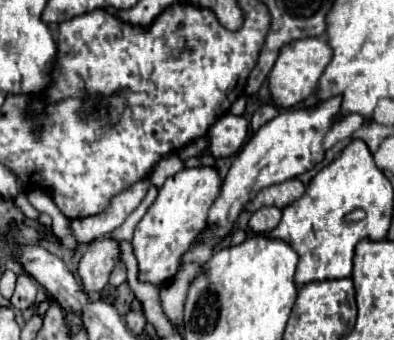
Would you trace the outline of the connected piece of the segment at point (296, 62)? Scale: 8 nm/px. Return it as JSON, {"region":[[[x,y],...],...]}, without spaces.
{"region":[[[302,38],[296,42],[290,42],[280,50],[280,56],[268,76],[272,100],[278,108],[292,108],[300,102],[304,102],[318,86],[318,80],[324,72],[324,68],[332,60],[332,48],[326,42],[326,38]]]}

